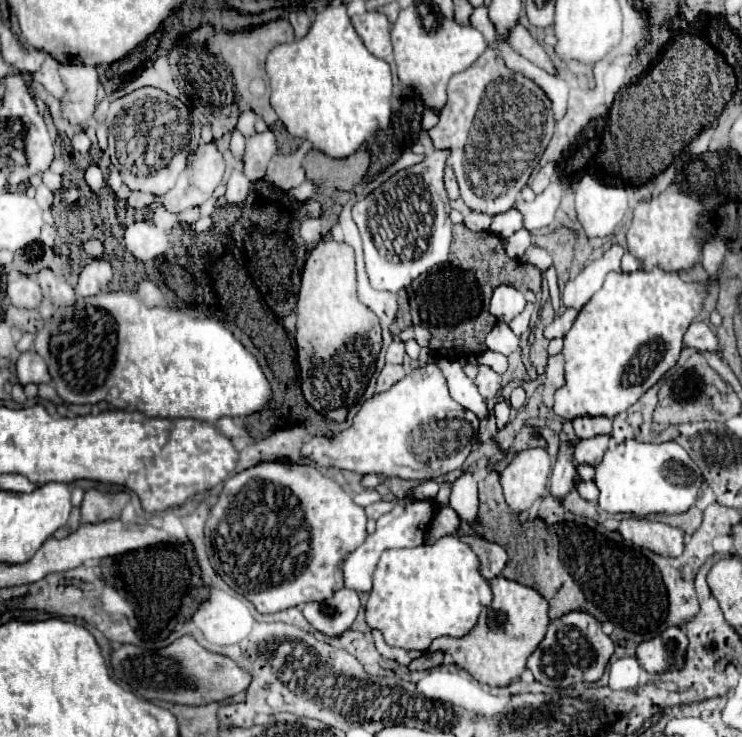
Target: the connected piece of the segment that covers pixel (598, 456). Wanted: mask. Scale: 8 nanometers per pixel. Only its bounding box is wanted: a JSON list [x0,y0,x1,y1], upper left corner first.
[573,435,611,465]

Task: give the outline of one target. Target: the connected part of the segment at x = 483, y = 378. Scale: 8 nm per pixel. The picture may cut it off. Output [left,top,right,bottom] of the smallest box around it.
[475,367,501,399]

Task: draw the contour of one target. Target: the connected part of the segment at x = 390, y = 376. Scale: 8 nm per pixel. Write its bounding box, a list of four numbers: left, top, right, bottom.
[377,363,405,393]

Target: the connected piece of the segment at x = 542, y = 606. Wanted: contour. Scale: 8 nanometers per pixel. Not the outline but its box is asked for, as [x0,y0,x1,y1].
[427,577,549,687]

